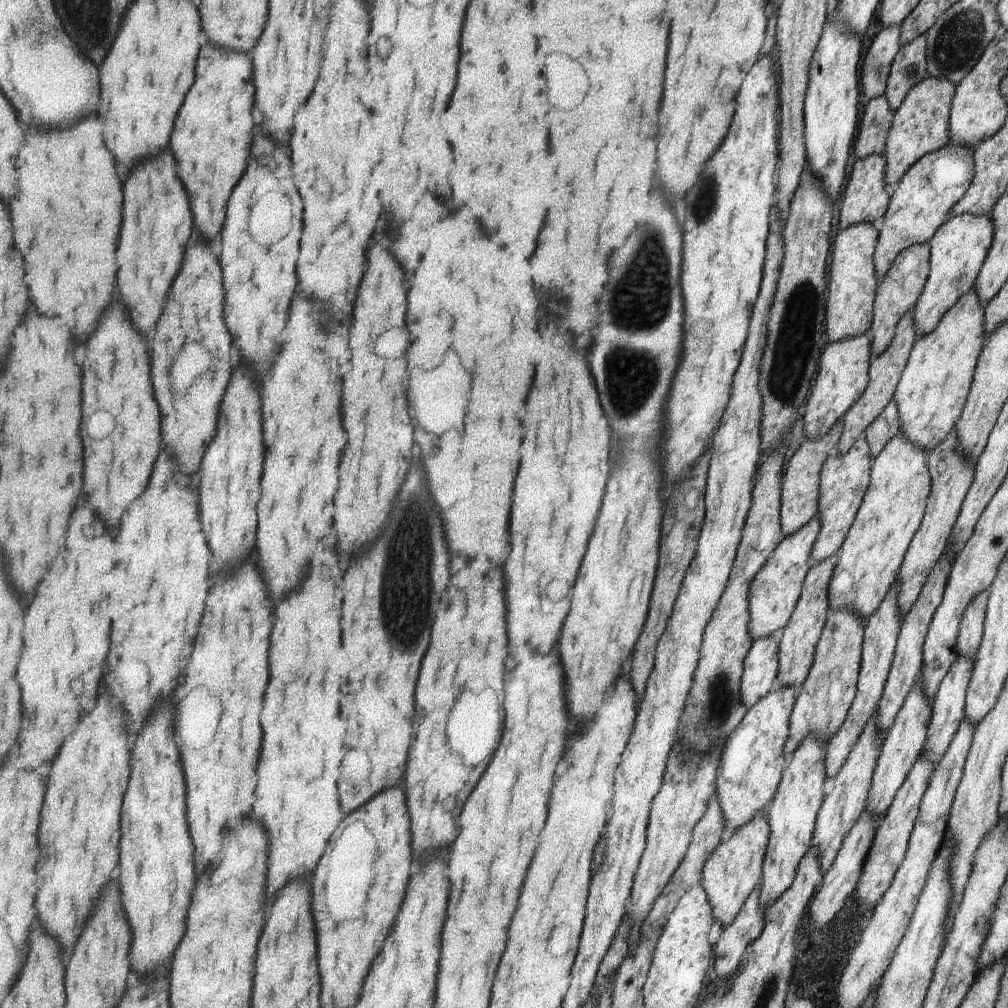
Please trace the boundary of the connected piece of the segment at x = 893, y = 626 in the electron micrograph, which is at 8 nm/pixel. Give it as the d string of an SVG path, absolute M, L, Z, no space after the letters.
M893 583L889 587L887 596L881 600L881 604L879 604L877 610L869 616L864 625L856 693L851 701L845 720L843 720L843 724L841 724L841 728L835 732L835 736L831 736L825 748L823 768L825 769L827 784L831 782L839 768L843 766L843 762L847 760L851 748L855 746L855 742L857 742L857 738L859 738L859 734L861 734L861 729L871 720L871 716L873 716L873 712L875 712L878 706L887 672L891 664L891 658L893 658L896 638L903 620L901 614L899 614L899 608L897 608L897 604L895 604L895 602L897 602L895 596L897 596L897 586Z

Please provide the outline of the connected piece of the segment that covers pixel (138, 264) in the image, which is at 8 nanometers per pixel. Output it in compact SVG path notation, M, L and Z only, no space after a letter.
M163 152L155 160L143 160L125 180L123 240L119 242L119 284L121 300L127 304L139 330L157 324L163 314L167 292L179 274L185 246L193 236L193 212L189 194L177 174L177 158Z

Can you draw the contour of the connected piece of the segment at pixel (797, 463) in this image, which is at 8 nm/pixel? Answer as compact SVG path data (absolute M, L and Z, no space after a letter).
M836 420L827 434L824 434L819 440L805 439L787 460L787 468L785 468L780 482L780 502L778 506L782 538L791 536L799 528L803 528L803 525L807 524L807 521L811 520L817 513L819 470L821 470L823 461L834 453L841 430L841 421Z

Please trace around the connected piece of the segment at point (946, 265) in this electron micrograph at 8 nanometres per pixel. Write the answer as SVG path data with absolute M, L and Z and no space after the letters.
M960 214L939 225L935 234L928 240L928 274L911 316L916 337L933 332L943 313L972 287L991 246L991 232L991 220L988 214L979 214L979 216Z

